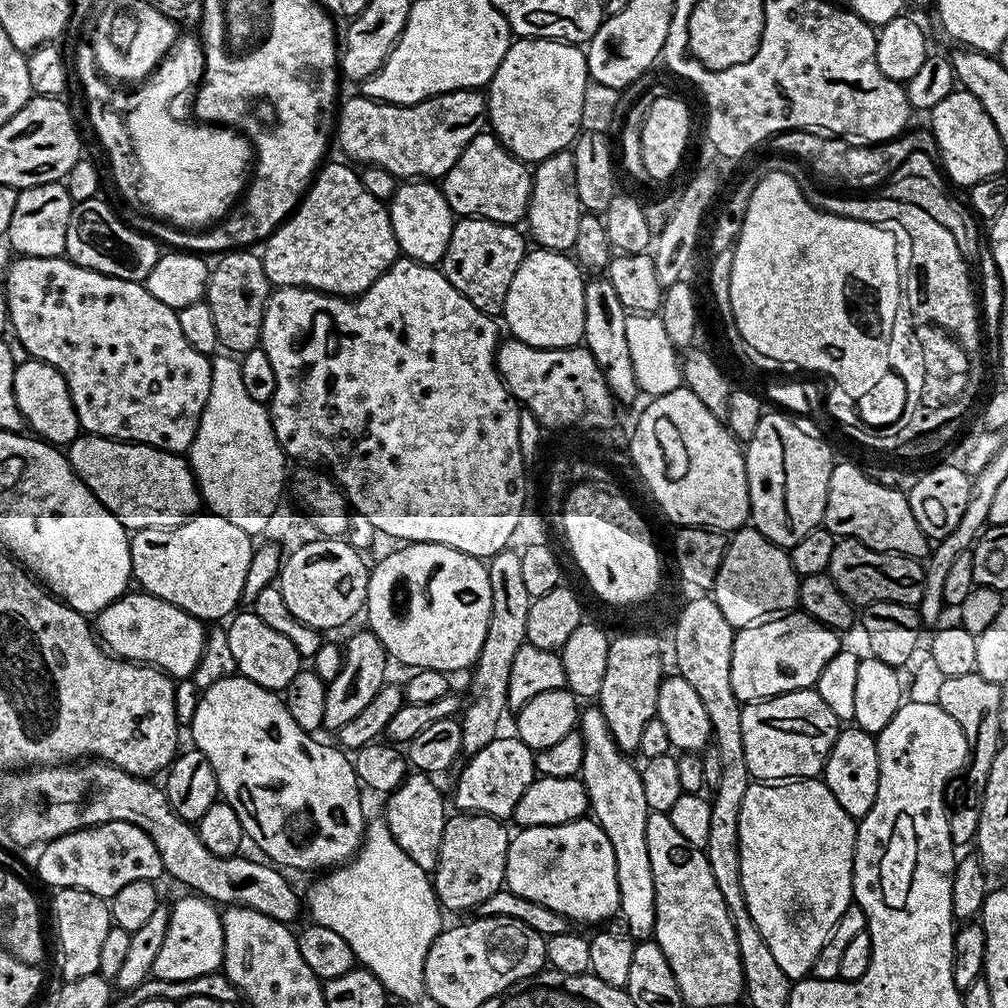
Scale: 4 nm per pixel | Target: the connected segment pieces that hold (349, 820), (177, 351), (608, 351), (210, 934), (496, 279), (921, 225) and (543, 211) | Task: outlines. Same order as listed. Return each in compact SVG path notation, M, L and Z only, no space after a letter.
M239 674L224 676L216 680L204 692L204 697L196 704L192 712L192 740L195 751L206 754L210 766L214 766L214 774L218 778L220 796L223 803L230 805L234 814L238 814L238 822L242 822L242 830L249 841L253 840L273 865L281 869L297 868L300 872L312 872L315 868L319 870L331 870L341 864L348 863L355 856L360 844L364 841L364 829L366 827L366 815L364 816L364 804L360 801L362 785L357 779L353 768L353 761L339 747L331 748L328 744L319 744L317 737L310 732L304 732L294 718L290 718L290 710L284 705L283 699L277 693L271 692L268 688L258 686L250 682L250 678Z
M17 255L16 261L8 268L8 277L3 277L3 284L6 286L6 298L8 299L8 323L10 325L11 335L16 335L16 340L25 348L27 355L33 360L41 360L50 366L54 366L62 374L62 378L66 378L66 386L70 390L70 398L74 402L74 410L78 414L78 422L81 429L85 433L94 436L105 436L111 440L126 440L130 444L145 444L146 446L154 446L161 448L167 452L177 454L187 453L189 446L194 442L194 434L198 430L198 422L202 418L202 410L206 406L206 398L210 398L210 382L212 381L212 362L211 359L202 354L198 354L198 350L194 350L194 346L190 346L190 342L186 342L185 336L182 334L182 329L178 327L178 318L176 317L177 309L166 306L166 302L158 302L158 298L154 298L154 294L150 294L150 290L145 288L139 280L123 280L122 278L114 278L107 276L101 272L95 272L89 268L83 268L74 263L74 261L65 258L64 256L55 256L54 258L34 258L33 256Z
M592 278L585 283L584 301L586 310L584 311L583 347L587 348L594 362L598 362L613 397L619 403L621 400L622 403L628 404L638 396L634 362L630 362L630 346L626 343L626 318L629 313L624 311L618 293L606 278Z
M184 894L184 897L181 898L180 901L177 902L176 905L171 905L170 915L168 918L168 929L166 930L166 939L162 942L162 950L158 950L158 958L154 958L154 966L152 967L152 976L157 980L189 980L190 978L202 978L202 974L210 974L211 972L219 972L221 971L222 965L224 962L224 922L221 916L221 913L218 911L217 905L213 904L212 901L204 899L202 896L198 896L195 894Z
M476 216L457 219L452 225L450 242L438 267L450 282L450 286L454 286L454 290L461 292L487 316L496 318L503 313L506 290L510 290L510 281L514 279L518 266L522 266L524 261L525 233L520 233L520 230L510 224L480 220Z
M820 184L803 185L804 196L820 212L828 212L832 216L841 216L851 220L867 220L869 224L883 225L884 220L897 220L904 227L910 244L920 244L920 260L910 260L910 264L920 264L920 276L924 276L924 284L920 288L928 288L928 300L936 296L936 292L960 292L960 296L968 296L974 287L974 280L968 277L969 261L958 250L958 242L954 242L954 234L938 222L938 218L930 218L926 210L918 210L918 206L910 206L901 200L891 200L882 194L852 194L843 196L840 192L827 192Z
M565 150L563 152L559 152L558 154L550 154L550 158L546 158L545 160L539 161L539 163L535 165L534 171L532 172L532 197L530 198L530 202L528 203L528 215L526 217L526 225L528 224L528 228L529 228L529 229L527 228L527 231L530 233L530 236L531 236L530 231L532 231L532 236L534 239L536 239L535 243L539 245L539 247L541 248L549 248L551 252L567 253L574 246L574 238L578 238L578 220L581 216L581 213L582 213L582 209L580 206L580 199L578 198L578 186L576 185L576 175L574 174L574 158L572 157L571 151Z

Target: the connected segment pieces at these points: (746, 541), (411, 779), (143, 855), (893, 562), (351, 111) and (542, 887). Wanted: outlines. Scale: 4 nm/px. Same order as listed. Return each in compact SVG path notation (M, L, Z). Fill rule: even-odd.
M745 526L731 533L710 595L718 610L726 614L726 622L730 622L733 629L739 630L773 614L784 614L795 609L800 585L796 571L792 568L791 555L785 549L770 543L756 528Z
M413 771L392 792L387 793L388 805L382 812L383 819L390 826L390 834L394 834L394 842L422 866L430 874L435 873L438 862L438 850L442 846L442 830L446 819L444 812L444 796L435 784L433 777L426 772Z
M106 822L105 824L95 824L93 828L83 828L77 832L71 832L65 836L59 836L56 840L50 840L39 849L40 857L36 860L36 872L40 875L40 880L44 884L49 884L52 890L58 888L81 888L90 894L101 898L111 898L122 890L130 882L142 882L150 880L159 881L159 876L165 875L162 866L162 858L150 842L150 838L138 826L130 822Z
M837 539L827 574L853 606L869 604L919 605L924 593L924 564L914 556L879 552L857 540Z
M463 88L457 92L443 92L417 104L385 104L379 100L369 100L363 94L357 94L338 108L340 148L349 156L347 157L349 161L357 160L352 161L357 165L382 166L382 170L390 170L390 174L394 174L404 182L418 179L432 182L437 178L443 178L450 170L450 166L458 162L470 138L485 131L487 118L487 95L483 91L470 88Z
M592 818L571 820L569 824L551 824L550 826L534 826L520 828L511 837L506 858L506 874L504 882L507 891L518 894L522 898L530 898L530 902L539 902L548 906L558 914L562 914L570 922L581 920L584 924L596 924L599 920L608 920L617 915L620 906L618 894L618 874L614 862L614 846L610 846L610 838L600 829L600 825Z

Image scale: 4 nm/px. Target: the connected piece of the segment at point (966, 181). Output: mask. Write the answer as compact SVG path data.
M963 90L951 92L948 97L932 108L930 117L932 117L930 131L936 137L938 156L942 161L943 171L953 185L961 184L964 190L968 190L972 185L991 176L1001 175L1005 171L1006 149L1002 146L1002 138L994 122L990 122L990 114L982 110L982 102L978 102L974 94Z

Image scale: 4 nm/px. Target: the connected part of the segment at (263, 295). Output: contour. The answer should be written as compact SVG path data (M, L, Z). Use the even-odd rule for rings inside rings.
M252 250L226 252L217 260L220 261L216 265L211 265L204 299L208 301L210 315L214 318L220 348L228 354L243 354L254 350L260 343L264 308L270 295L264 262Z

